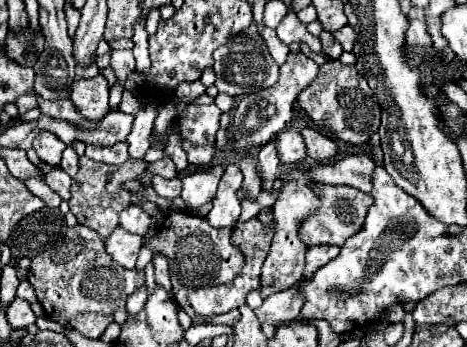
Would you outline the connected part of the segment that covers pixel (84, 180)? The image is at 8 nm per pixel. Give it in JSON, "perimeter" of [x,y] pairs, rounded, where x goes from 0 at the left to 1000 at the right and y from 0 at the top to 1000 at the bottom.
{"perimeter":[[[173,450],[169,496],[165,496],[165,507],[156,513],[156,530],[152,530],[148,599],[161,617],[161,628],[169,634],[169,646],[199,657],[216,680],[216,692],[229,692],[233,674],[255,651],[259,605],[268,605],[281,588],[281,553],[268,548],[263,530],[276,524],[276,519],[302,513],[310,501],[319,467],[310,455],[306,461],[276,455],[268,473],[242,478],[242,490],[208,490],[203,473],[208,467],[191,461],[186,450]]]}

